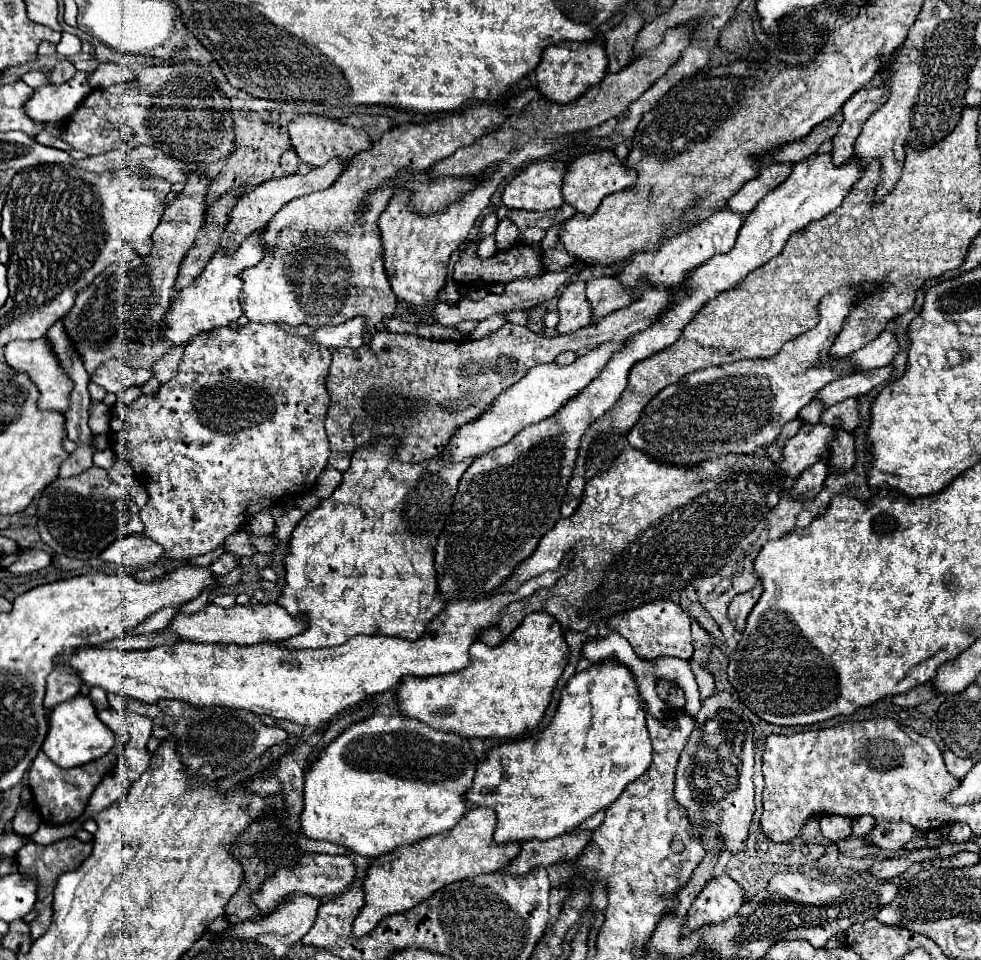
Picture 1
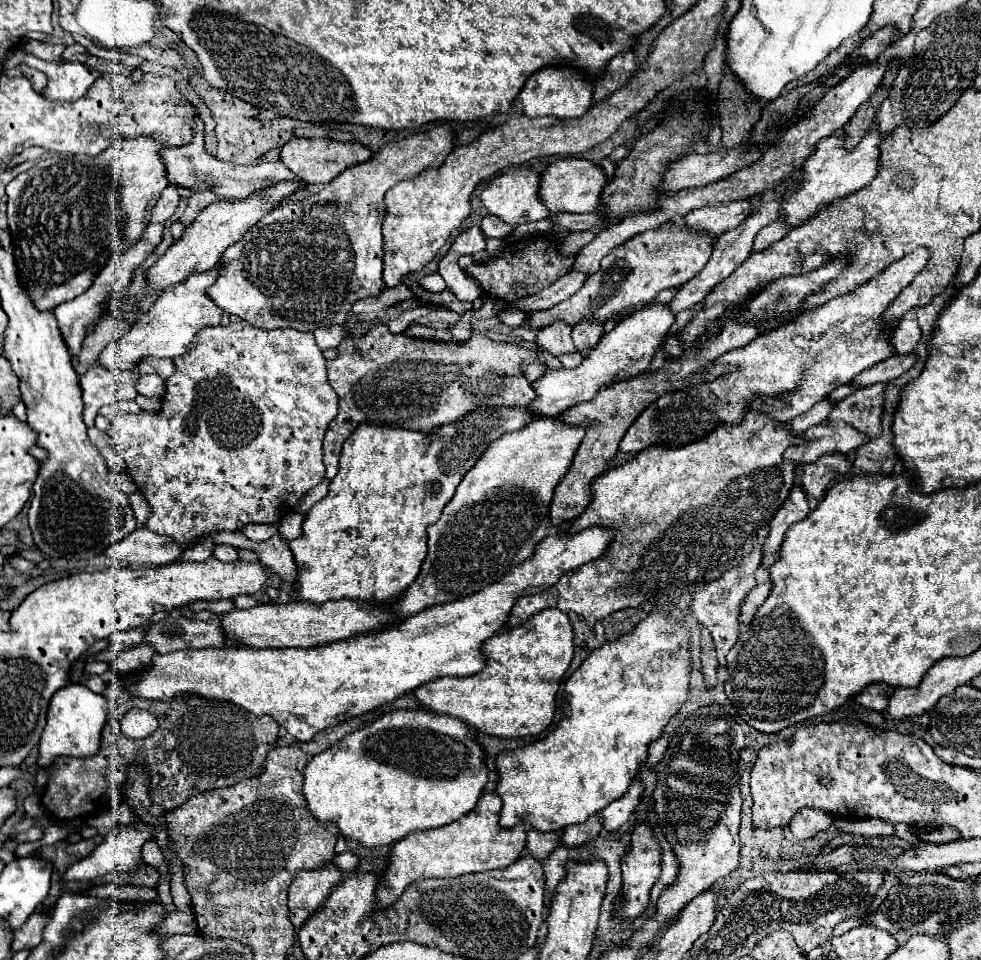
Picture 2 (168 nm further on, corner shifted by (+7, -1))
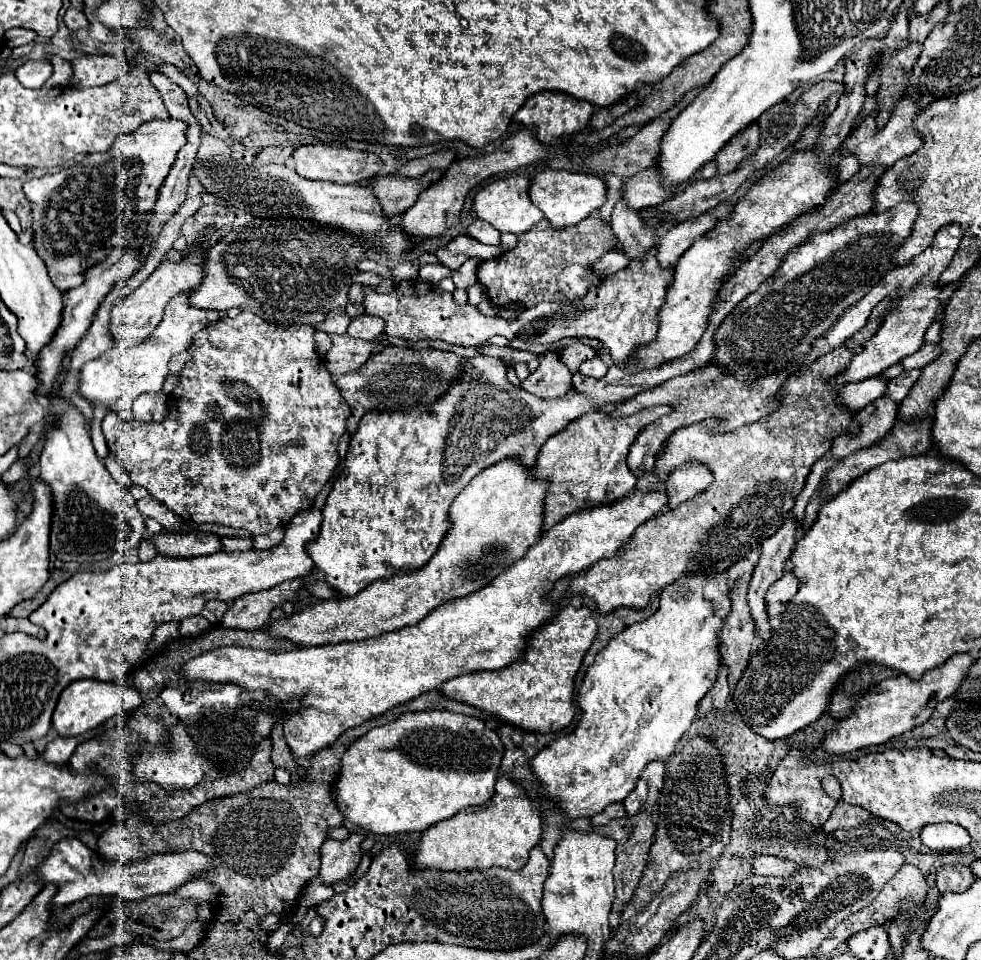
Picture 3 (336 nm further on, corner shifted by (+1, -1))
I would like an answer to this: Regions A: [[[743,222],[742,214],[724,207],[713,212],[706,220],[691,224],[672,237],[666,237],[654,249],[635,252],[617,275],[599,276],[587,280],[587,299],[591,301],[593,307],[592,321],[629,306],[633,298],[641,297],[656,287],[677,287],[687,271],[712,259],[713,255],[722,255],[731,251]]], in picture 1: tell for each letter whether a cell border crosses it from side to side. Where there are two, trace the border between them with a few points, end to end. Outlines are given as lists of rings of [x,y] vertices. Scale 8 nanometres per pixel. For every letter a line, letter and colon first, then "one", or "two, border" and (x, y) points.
A: two, border (617, 274), (618, 279), (628, 287), (633, 287), (640, 278), (648, 279), (655, 287)

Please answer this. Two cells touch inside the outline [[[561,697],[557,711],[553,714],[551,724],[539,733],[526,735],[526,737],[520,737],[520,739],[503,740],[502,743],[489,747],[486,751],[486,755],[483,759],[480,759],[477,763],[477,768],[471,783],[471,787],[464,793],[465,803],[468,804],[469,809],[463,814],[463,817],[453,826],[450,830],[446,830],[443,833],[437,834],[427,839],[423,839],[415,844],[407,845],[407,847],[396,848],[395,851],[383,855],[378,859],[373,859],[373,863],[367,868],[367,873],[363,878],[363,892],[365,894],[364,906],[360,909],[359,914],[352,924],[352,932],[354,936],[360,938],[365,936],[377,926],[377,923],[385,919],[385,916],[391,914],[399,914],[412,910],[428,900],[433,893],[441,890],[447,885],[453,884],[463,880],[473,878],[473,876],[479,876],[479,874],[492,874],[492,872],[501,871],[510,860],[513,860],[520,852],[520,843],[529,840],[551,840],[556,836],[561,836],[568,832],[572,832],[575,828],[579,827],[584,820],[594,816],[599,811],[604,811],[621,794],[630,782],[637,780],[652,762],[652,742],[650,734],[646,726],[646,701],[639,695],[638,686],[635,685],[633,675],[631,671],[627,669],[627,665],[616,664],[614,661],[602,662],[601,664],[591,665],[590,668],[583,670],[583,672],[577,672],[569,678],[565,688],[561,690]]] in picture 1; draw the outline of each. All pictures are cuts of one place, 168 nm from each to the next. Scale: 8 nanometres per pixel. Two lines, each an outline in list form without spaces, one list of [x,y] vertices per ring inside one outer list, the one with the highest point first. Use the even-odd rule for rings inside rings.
[[[614,661],[591,665],[569,678],[561,690],[557,711],[551,724],[539,733],[520,739],[503,740],[489,747],[477,768],[471,787],[464,793],[468,807],[489,808],[496,814],[494,844],[551,840],[572,832],[584,820],[604,811],[630,782],[637,780],[652,762],[652,742],[646,726],[646,701],[639,695],[627,665]]]
[[[470,807],[463,817],[450,830],[437,834],[427,839],[423,839],[407,847],[396,848],[395,851],[383,855],[378,859],[373,859],[373,863],[367,868],[367,873],[363,878],[363,892],[365,894],[364,906],[352,924],[354,936],[360,938],[365,936],[377,926],[377,923],[385,919],[385,916],[399,914],[412,910],[428,900],[433,893],[441,890],[447,885],[479,876],[479,874],[492,874],[501,871],[510,860],[513,860],[520,852],[520,843],[494,844],[492,839],[496,826],[496,814],[489,808]]]

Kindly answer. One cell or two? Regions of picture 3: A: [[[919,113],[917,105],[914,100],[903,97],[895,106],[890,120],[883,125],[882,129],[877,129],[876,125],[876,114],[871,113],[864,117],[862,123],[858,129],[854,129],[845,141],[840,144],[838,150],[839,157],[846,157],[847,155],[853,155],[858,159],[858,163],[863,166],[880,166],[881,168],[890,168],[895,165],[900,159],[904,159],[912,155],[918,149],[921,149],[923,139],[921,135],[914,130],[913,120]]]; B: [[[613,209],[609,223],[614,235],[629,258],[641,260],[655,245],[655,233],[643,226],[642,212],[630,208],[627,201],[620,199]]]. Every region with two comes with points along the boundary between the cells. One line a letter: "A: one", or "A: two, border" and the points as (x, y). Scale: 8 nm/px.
A: one
B: one

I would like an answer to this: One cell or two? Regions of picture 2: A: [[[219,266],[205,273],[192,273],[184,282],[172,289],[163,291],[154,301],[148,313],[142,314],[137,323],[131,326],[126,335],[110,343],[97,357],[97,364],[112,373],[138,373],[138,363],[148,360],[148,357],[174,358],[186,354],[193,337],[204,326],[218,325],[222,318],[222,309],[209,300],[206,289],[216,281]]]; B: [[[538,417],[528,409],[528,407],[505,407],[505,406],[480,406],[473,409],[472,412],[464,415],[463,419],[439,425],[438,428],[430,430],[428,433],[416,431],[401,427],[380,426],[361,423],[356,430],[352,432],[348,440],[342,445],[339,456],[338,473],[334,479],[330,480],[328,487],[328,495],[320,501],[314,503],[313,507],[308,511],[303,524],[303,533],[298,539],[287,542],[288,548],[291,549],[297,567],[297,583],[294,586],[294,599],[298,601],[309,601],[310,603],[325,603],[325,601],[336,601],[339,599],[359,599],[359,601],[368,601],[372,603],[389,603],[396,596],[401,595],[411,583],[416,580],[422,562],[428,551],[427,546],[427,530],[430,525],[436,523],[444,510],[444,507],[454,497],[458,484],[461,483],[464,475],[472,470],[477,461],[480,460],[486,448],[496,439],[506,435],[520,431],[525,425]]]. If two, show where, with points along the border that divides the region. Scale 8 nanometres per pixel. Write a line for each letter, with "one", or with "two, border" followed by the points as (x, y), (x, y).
A: one
B: one

